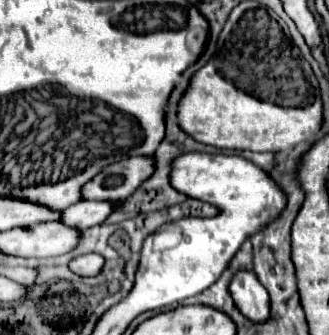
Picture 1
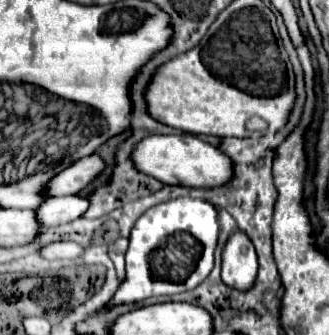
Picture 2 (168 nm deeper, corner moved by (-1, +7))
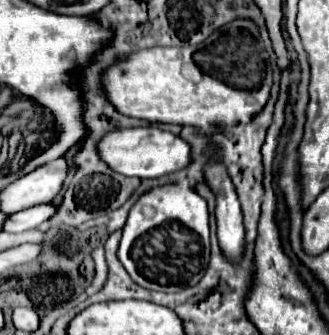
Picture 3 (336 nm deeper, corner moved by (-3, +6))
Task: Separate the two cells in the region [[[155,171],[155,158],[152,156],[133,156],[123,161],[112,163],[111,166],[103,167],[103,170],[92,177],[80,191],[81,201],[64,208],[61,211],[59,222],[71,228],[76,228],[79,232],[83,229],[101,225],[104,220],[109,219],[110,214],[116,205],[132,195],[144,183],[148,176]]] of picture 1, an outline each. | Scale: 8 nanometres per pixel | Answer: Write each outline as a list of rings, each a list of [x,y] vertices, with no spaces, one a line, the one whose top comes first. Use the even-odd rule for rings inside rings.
[[[133,156],[103,167],[80,191],[81,200],[109,201],[114,206],[132,195],[155,171],[155,158]]]
[[[81,200],[62,210],[59,222],[80,232],[101,225],[114,209],[115,206],[109,201]]]

